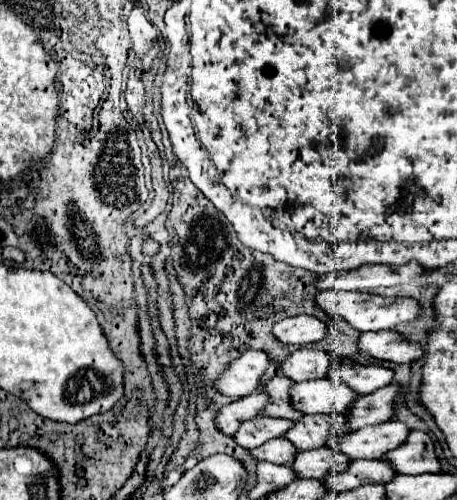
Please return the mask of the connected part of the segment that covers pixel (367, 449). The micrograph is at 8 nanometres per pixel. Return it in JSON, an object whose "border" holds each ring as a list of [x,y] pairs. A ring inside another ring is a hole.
{"border":[[[389,420],[385,424],[361,428],[345,434],[341,440],[329,440],[333,452],[345,452],[351,460],[355,458],[383,458],[389,450],[397,448],[409,436],[409,428],[403,422]]]}

